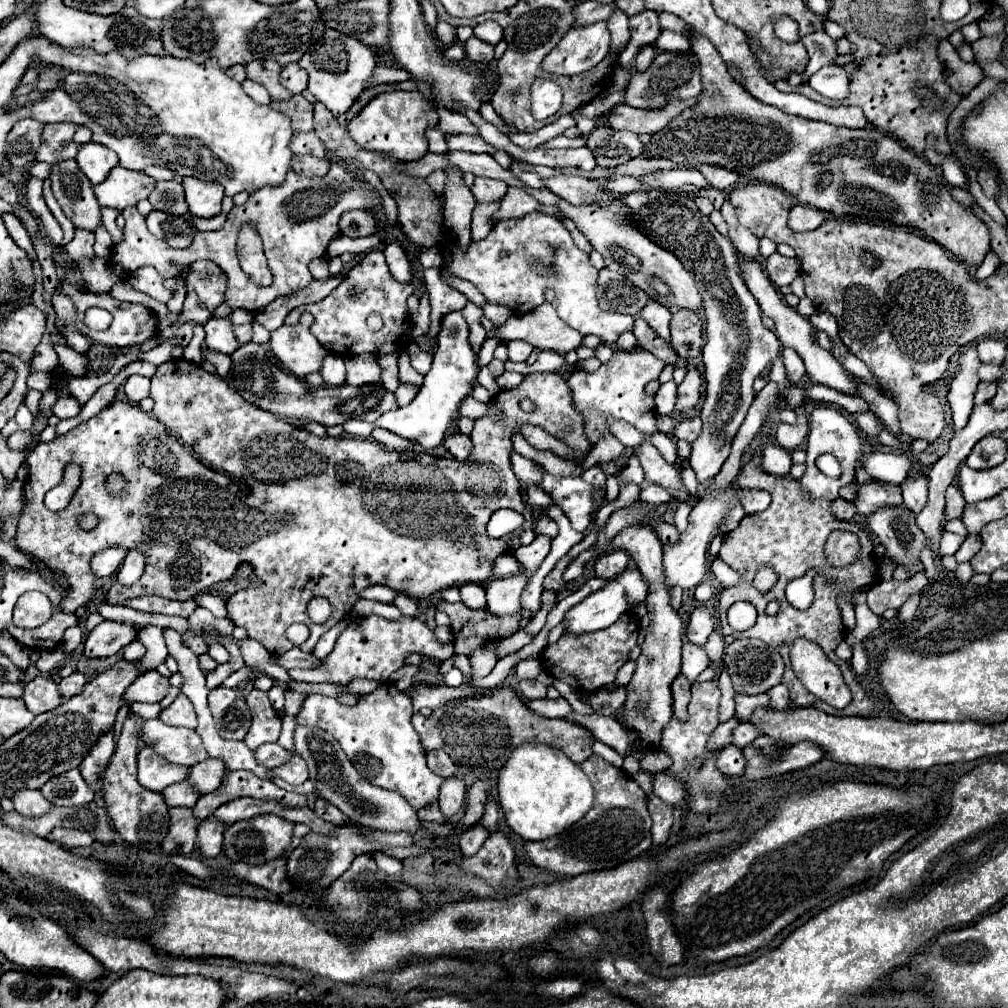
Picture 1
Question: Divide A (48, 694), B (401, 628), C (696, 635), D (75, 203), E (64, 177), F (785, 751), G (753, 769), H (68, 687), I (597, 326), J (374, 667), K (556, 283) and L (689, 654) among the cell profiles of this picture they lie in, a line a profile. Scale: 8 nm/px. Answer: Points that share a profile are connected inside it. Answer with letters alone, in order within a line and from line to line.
A
B J
C
D E
F G
H
I K
L

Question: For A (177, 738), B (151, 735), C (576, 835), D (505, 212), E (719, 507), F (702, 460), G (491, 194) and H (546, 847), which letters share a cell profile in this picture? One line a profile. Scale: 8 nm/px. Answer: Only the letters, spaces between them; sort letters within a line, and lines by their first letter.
A B
C H
D
E
F
G

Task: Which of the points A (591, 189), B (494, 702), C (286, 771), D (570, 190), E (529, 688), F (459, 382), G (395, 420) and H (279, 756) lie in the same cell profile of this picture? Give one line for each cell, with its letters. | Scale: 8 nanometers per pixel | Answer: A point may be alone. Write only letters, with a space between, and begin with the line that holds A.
A D
B
C
E
F G
H

